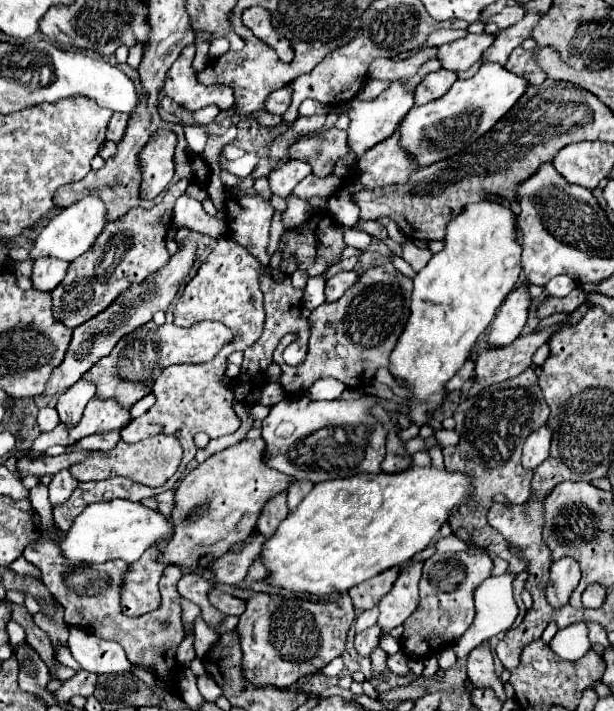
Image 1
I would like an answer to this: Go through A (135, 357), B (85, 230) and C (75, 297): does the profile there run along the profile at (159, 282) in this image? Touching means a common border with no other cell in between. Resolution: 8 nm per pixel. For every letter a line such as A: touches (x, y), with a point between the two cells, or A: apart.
A: touches (113, 348)
B: apart
C: touches (124, 292)

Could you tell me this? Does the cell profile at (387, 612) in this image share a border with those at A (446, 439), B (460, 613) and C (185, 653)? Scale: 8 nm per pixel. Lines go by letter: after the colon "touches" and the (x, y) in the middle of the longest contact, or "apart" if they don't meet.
A: apart
B: touches (418, 592)
C: apart

